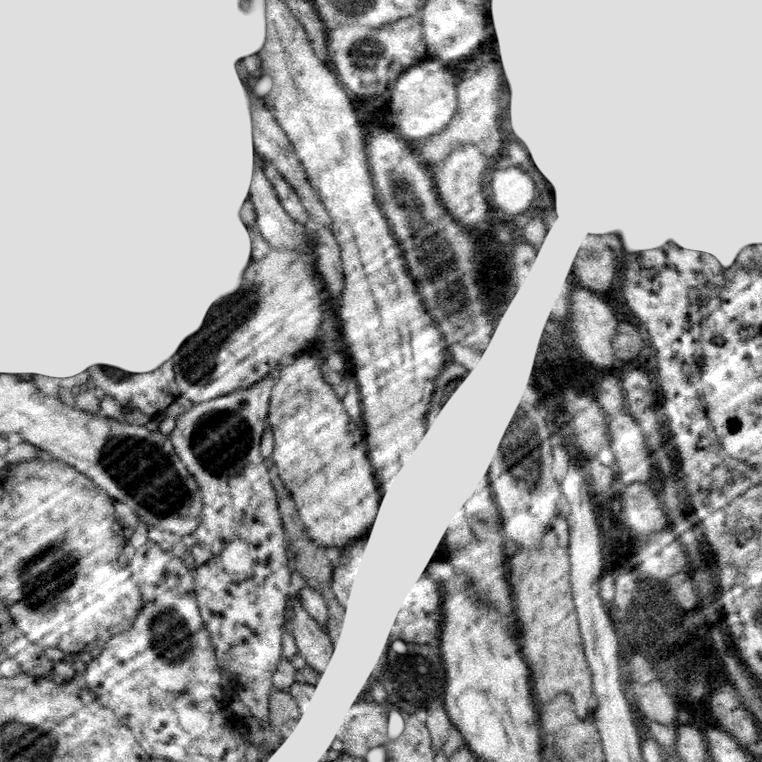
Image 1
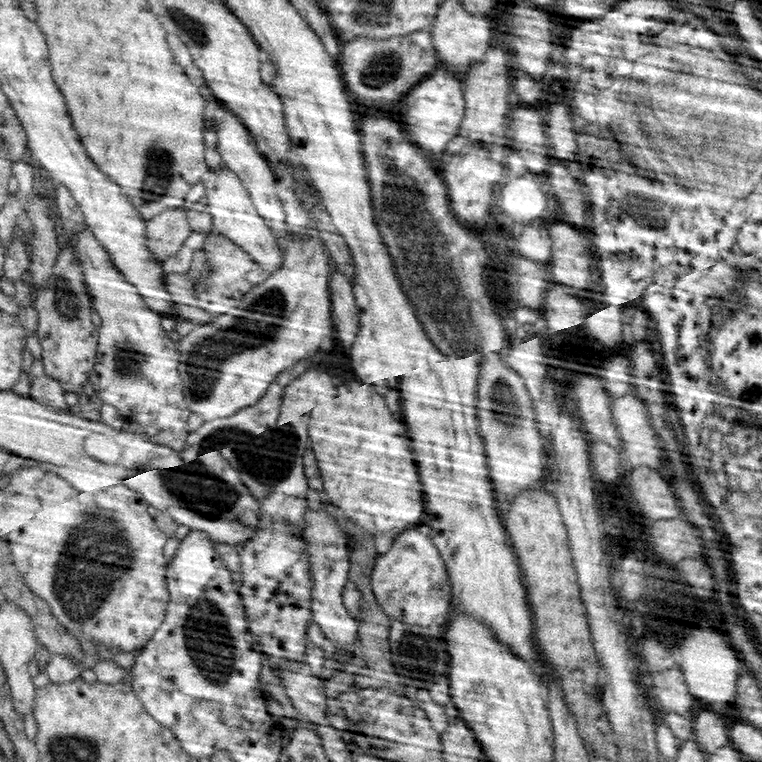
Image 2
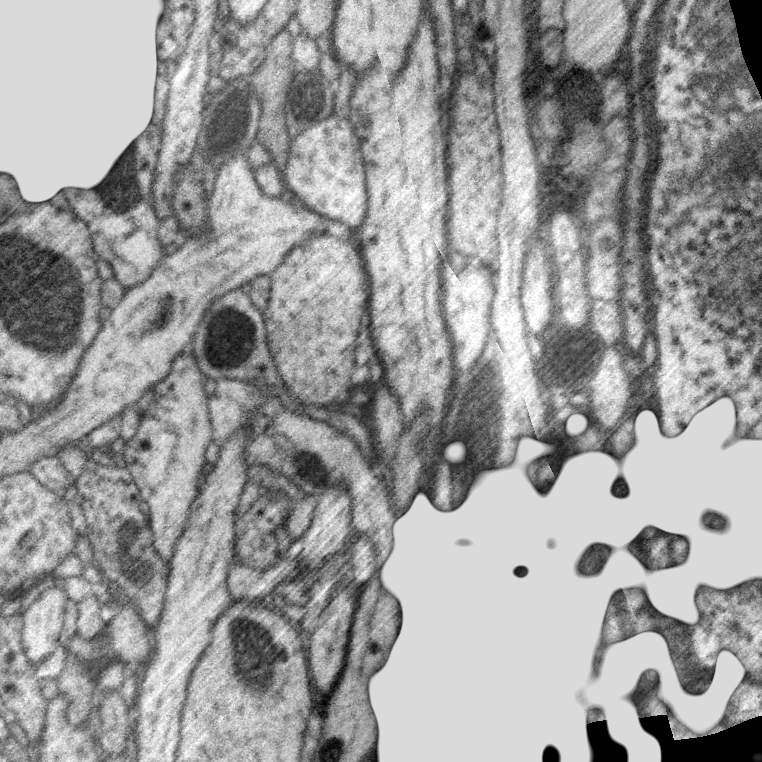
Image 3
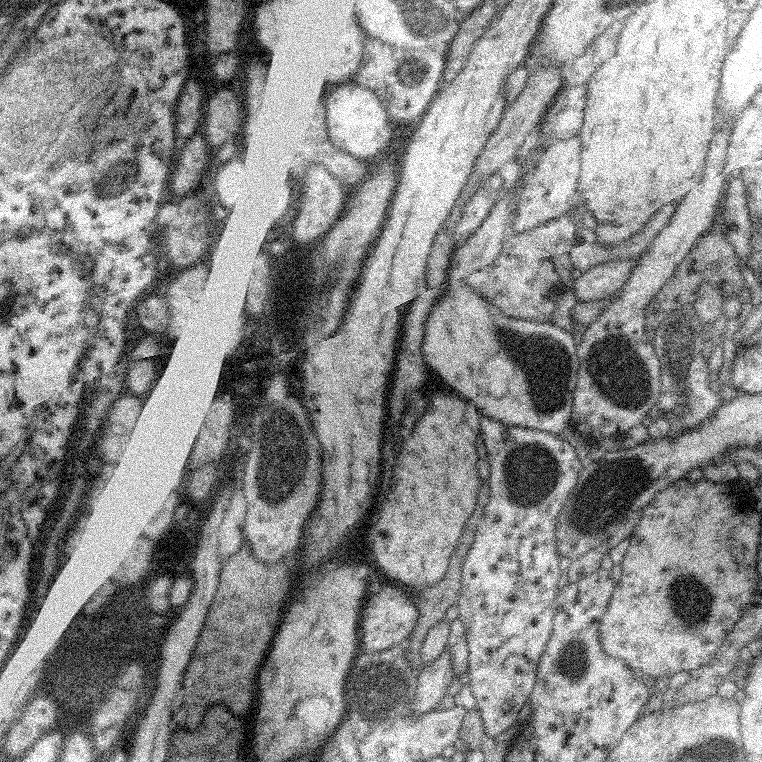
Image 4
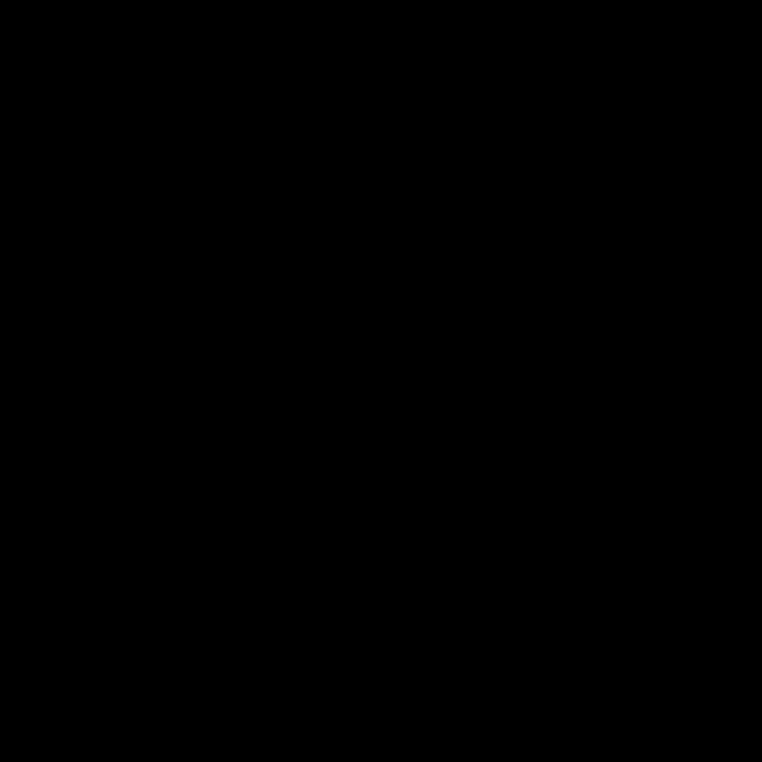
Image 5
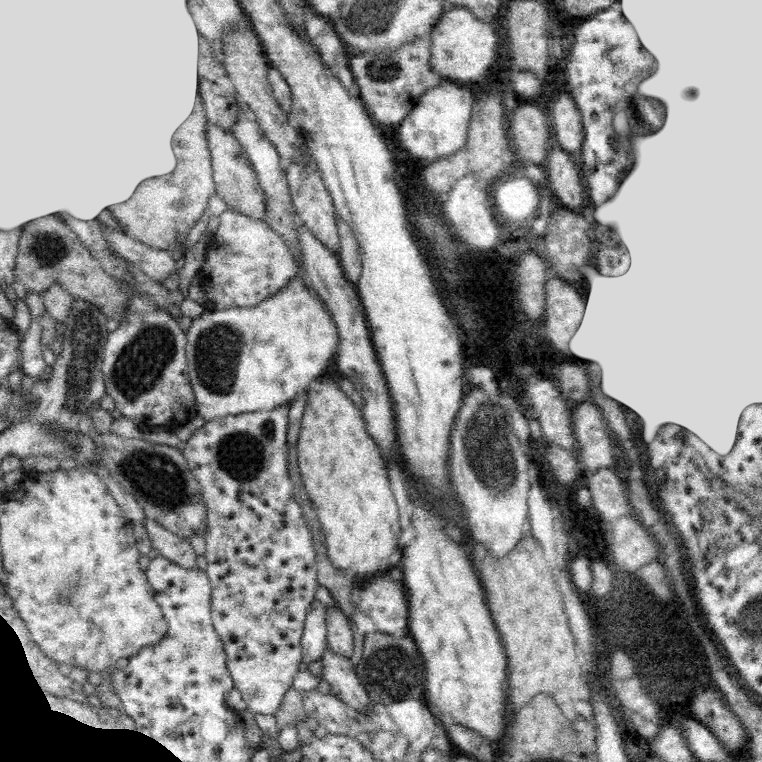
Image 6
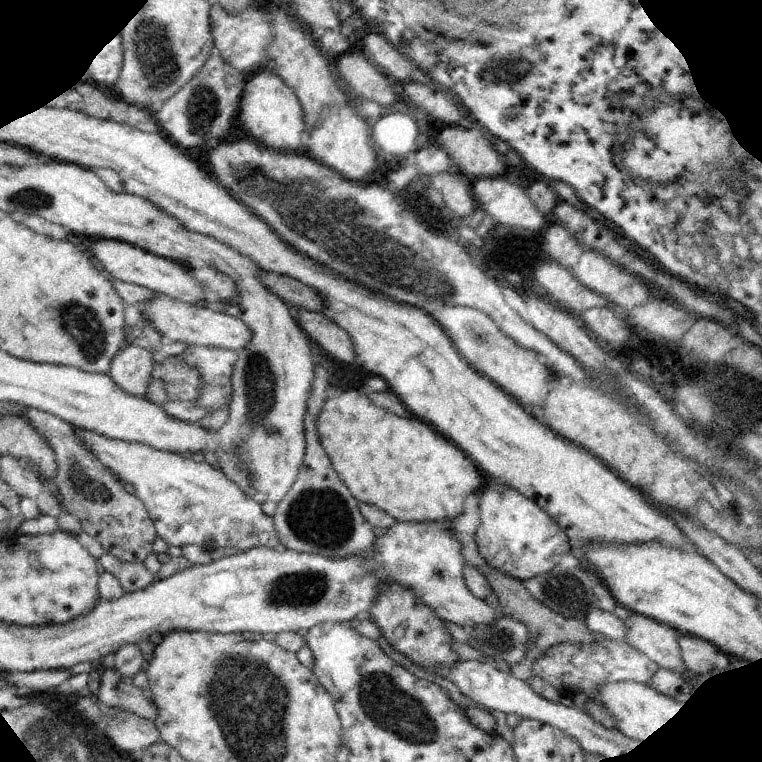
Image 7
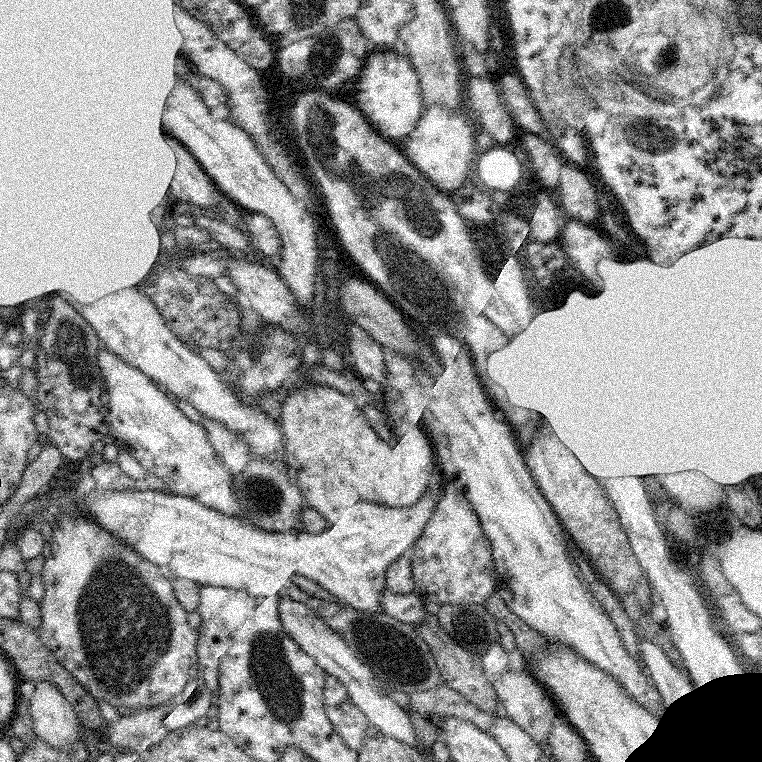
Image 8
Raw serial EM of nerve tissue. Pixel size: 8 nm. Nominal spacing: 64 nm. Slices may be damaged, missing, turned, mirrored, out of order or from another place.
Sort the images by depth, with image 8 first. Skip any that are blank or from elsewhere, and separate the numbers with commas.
8, 3, 7, 2, 1, 4, 6

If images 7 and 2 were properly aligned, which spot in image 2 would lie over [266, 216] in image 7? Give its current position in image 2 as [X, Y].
[372, 187]

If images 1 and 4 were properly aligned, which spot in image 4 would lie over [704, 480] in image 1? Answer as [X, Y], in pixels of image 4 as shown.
[37, 463]

